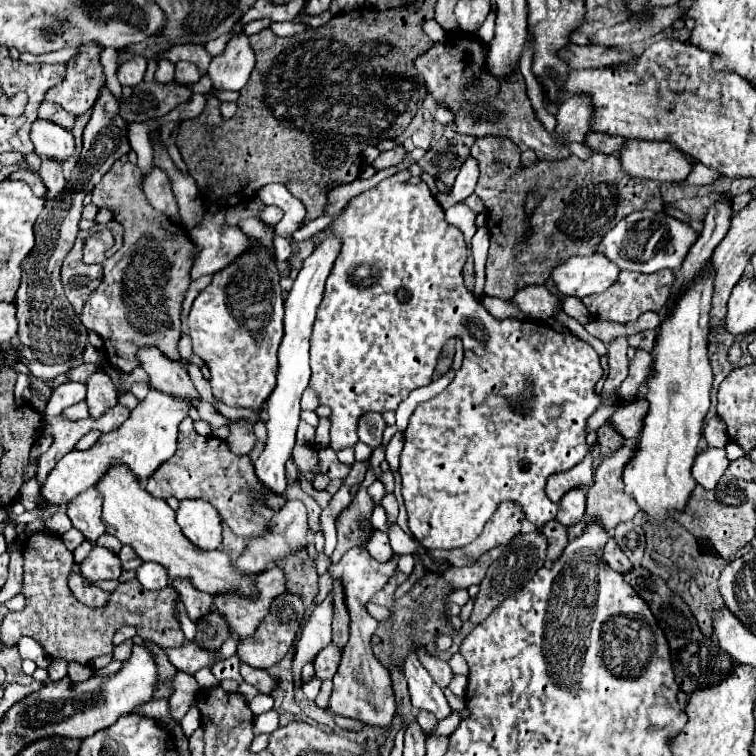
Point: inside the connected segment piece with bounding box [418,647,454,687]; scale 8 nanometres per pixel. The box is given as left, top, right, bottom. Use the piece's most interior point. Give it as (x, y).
(439, 671)

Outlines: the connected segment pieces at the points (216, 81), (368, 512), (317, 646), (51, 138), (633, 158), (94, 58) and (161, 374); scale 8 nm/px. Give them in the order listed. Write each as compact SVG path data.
M234 35L226 49L212 57L212 63L208 67L208 77L212 79L214 89L218 91L240 91L246 81L250 79L250 73L254 69L254 51L250 47L250 41L246 35Z
M368 471L364 483L362 483L360 489L358 489L356 499L352 501L352 505L350 505L348 509L342 511L342 517L340 517L338 525L336 525L336 529L338 529L338 545L336 545L336 549L334 549L332 557L330 557L332 565L338 563L338 559L342 559L342 555L344 555L348 549L352 549L352 547L364 543L366 537L368 537L368 531L364 529L364 521L368 521L368 525L370 525L374 501L372 501L370 495L366 493L366 487L368 487L374 479L376 479L374 471Z
M332 593L314 609L310 621L304 625L302 637L296 645L296 653L293 659L292 670L294 683L301 685L301 671L308 661L314 661L314 657L332 641L330 623L332 623Z
M36 119L30 129L30 141L34 143L34 151L38 157L50 157L56 161L64 161L74 153L74 137L70 131L50 123L46 119Z
M628 139L622 147L622 169L632 177L656 179L656 181L684 181L694 167L694 161L686 157L672 143Z
M84 43L78 47L78 55L66 63L66 77L60 85L46 93L46 101L58 103L62 109L82 115L86 113L106 85L106 75L100 63L102 45Z
M144 347L138 351L138 361L152 379L154 389L166 395L178 395L178 399L194 399L198 403L200 395L190 381L190 375L182 363L166 359L158 349Z

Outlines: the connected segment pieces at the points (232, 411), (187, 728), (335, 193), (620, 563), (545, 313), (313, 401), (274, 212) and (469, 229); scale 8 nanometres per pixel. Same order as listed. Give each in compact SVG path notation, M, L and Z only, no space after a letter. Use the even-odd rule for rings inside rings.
M215 398L215 402L218 406L219 412L231 419L231 421L235 421L238 419L246 419L253 425L261 419L258 415L254 414L250 409L245 408L234 408L234 407L228 407L222 401Z
M192 703L188 715L180 721L180 725L182 725L182 733L184 733L184 737L190 737L190 735L200 727L200 713L198 713L198 709L196 709L194 703Z
M411 137L407 138L403 145L406 149L406 157L402 163L378 171L372 179L356 179L354 183L348 183L348 185L344 185L344 187L334 187L334 189L330 191L330 195L328 195L326 213L328 213L328 215L338 213L342 207L346 207L346 203L348 203L352 197L360 195L362 191L368 191L370 187L376 187L382 179L386 179L386 177L390 177L390 175L394 175L394 173L397 173L398 171L408 169L412 160L411 152L415 146L413 145Z
M608 539L606 547L604 547L602 559L604 559L614 571L618 571L618 573L626 573L626 571L632 569L632 563L628 561L628 557L626 557L622 551L618 551L614 539Z
M544 285L524 287L514 295L512 301L532 319L540 321L546 321L548 317L554 317L562 311L562 301L556 295L552 295Z
M306 387L306 391L302 393L302 399L300 399L300 405L302 405L302 409L312 409L312 411L316 411L318 409L318 395L310 389L310 387Z
M266 207L266 209L258 215L258 219L260 219L264 225L268 225L270 229L274 229L276 223L282 219L282 209L278 209L278 207Z
M454 203L452 207L446 209L446 221L450 225L456 225L462 233L464 233L464 239L470 243L472 235L476 233L476 225L474 225L474 219L476 219L476 213L466 207L464 203Z

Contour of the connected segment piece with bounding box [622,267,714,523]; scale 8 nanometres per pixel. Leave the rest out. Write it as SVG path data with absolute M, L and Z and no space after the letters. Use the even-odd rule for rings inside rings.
M706 267L704 275L698 281L694 281L676 299L674 307L670 309L670 315L660 325L660 335L652 351L654 377L648 383L648 395L646 395L646 401L650 403L650 411L644 419L642 435L638 439L638 451L626 465L622 477L626 483L626 493L634 495L640 509L644 509L654 523L664 521L670 513L682 511L692 489L696 487L696 481L690 475L690 467L698 453L700 429L710 407L710 389L712 389L712 367L708 361L708 333L710 333L708 313L710 313L712 291L714 291L714 275L710 273L710 267Z

